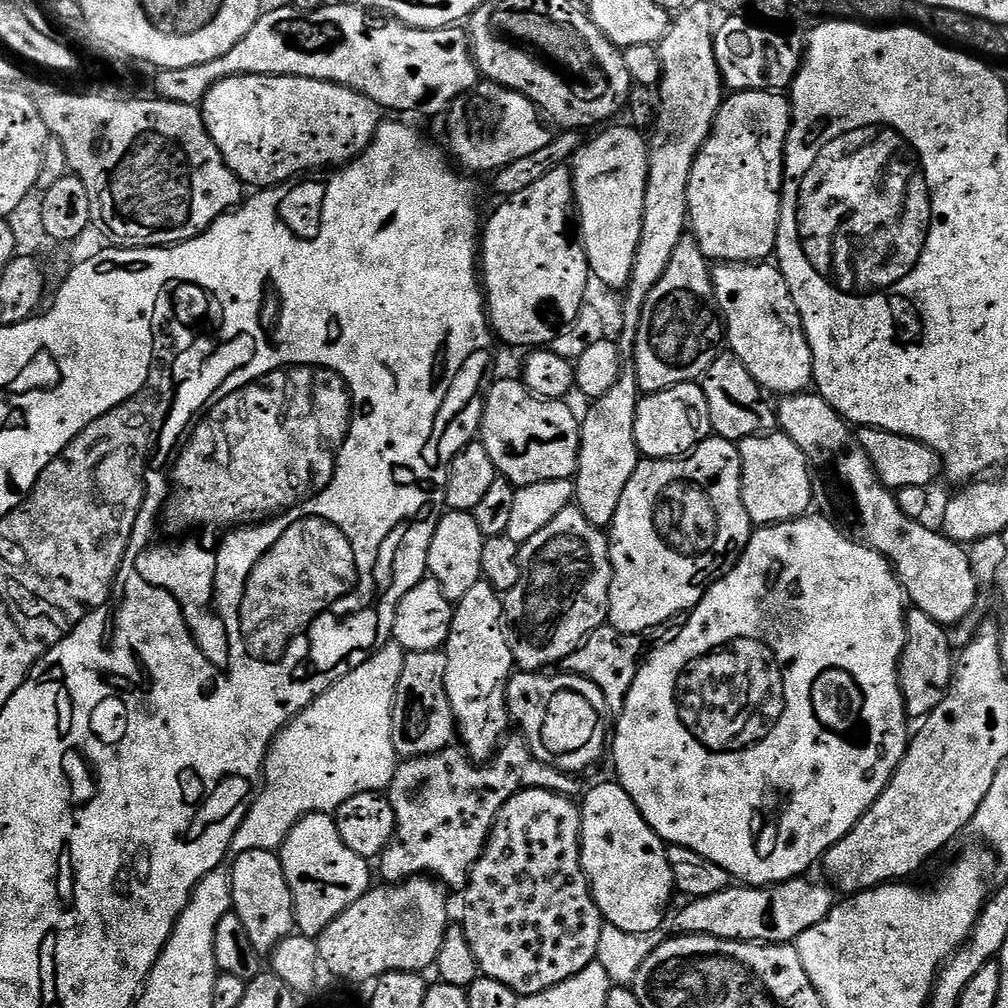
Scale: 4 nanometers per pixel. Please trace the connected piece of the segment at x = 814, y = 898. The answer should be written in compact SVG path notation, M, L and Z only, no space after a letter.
M797 878L785 880L783 884L773 884L766 888L730 886L725 892L710 894L706 898L697 900L689 899L688 904L675 913L675 931L686 936L713 936L723 940L747 940L754 944L792 944L803 932L810 930L810 926L818 926L818 922L822 922L830 914L834 903L833 889L827 883L824 884L811 884L808 878Z

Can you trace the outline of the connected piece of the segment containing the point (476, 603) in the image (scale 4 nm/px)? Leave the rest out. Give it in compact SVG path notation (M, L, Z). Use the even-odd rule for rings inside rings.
M482 578L475 584L466 598L455 605L452 625L446 645L446 694L450 698L452 713L456 719L456 731L463 751L473 761L487 762L492 759L505 739L510 717L508 715L508 677L513 675L514 661L508 639L504 633L504 601L501 593L494 590Z

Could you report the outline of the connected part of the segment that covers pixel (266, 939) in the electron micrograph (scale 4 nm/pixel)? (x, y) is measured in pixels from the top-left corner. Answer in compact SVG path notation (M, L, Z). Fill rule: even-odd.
M246 850L235 859L230 867L232 911L242 918L242 926L246 926L246 934L250 934L250 942L254 942L257 952L271 953L282 938L293 935L296 926L292 895L282 862L275 851L266 850Z

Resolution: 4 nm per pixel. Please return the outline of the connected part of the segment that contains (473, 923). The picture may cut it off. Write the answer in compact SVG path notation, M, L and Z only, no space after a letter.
M524 788L514 794L496 815L488 845L468 873L468 885L462 890L458 927L466 934L481 973L510 986L519 997L550 990L596 959L598 937L606 921L594 902L580 861L580 809L573 797L560 792Z

